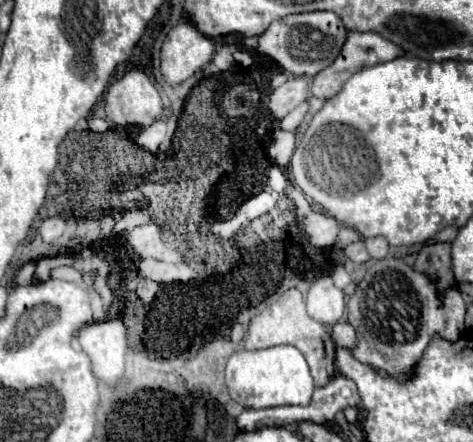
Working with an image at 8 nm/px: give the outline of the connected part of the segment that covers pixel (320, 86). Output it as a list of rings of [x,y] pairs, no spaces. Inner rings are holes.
[[[352,31],[346,35],[346,41],[344,41],[344,47],[340,51],[340,55],[336,57],[336,61],[328,67],[328,69],[322,69],[310,83],[310,91],[314,97],[320,97],[320,99],[330,99],[334,95],[340,93],[344,81],[348,81],[354,73],[362,71],[364,67],[370,67],[370,65],[378,65],[378,63],[384,63],[384,61],[392,61],[396,57],[402,57],[404,55],[404,49],[394,45],[392,41],[384,39],[380,33],[374,33],[374,31],[368,31],[368,33],[358,33],[358,31]]]

